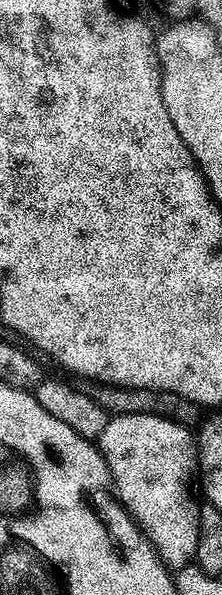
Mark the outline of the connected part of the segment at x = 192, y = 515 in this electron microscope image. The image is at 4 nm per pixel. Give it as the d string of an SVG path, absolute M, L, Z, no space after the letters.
M112 415L109 416L108 422L106 423L106 427L102 431L102 435L98 439L98 448L100 450L100 453L104 456L106 459L106 463L108 464L108 470L110 471L110 475L112 476L112 488L120 502L121 505L124 506L124 510L128 512L128 516L132 518L133 521L135 521L136 525L143 531L144 536L148 538L149 543L152 544L152 548L156 550L156 554L159 555L161 561L164 562L165 565L168 566L169 570L175 571L178 569L183 569L185 565L189 564L195 558L196 556L196 548L198 547L198 535L200 534L200 511L198 508L198 501L195 501L194 498L192 498L192 481L194 485L194 478L197 476L198 473L198 450L196 447L196 439L193 433L193 430L189 428L189 426L186 425L179 425L178 423L174 423L170 419L162 419L158 415Z

